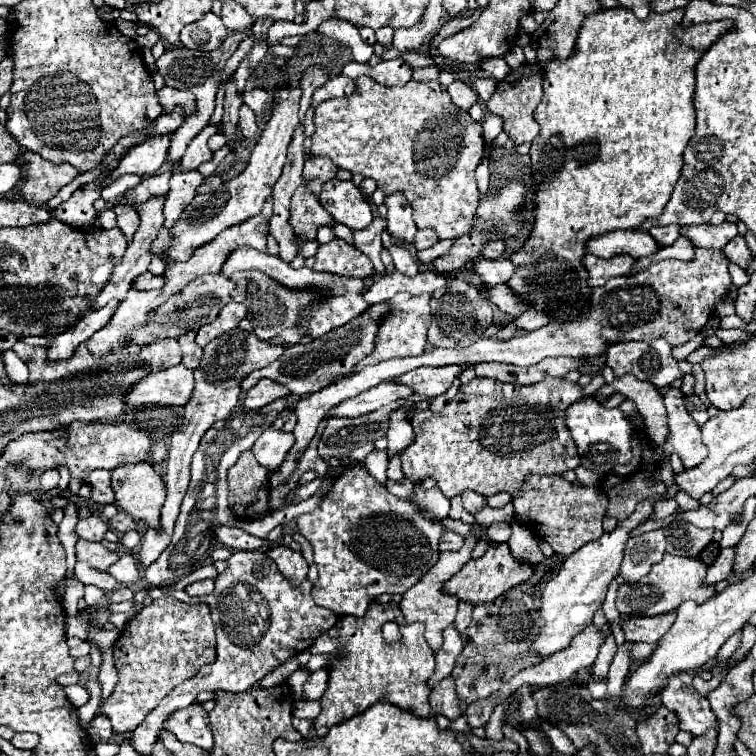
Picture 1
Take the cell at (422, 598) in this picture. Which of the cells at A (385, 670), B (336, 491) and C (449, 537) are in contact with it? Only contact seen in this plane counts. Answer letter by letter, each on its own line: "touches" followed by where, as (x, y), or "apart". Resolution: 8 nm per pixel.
A: touches (416, 622)
B: touches (423, 574)
C: touches (453, 551)

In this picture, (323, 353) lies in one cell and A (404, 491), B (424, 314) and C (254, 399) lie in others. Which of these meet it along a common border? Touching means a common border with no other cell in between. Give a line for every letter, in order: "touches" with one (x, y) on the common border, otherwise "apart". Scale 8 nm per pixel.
A: apart
B: touches (374, 337)
C: touches (270, 380)

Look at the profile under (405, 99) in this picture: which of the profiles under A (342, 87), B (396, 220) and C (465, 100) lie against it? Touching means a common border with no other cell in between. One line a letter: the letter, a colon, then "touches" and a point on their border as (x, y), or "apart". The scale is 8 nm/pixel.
A: touches (338, 97)
B: touches (410, 206)
C: touches (454, 103)

